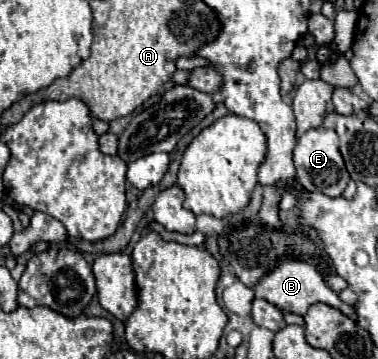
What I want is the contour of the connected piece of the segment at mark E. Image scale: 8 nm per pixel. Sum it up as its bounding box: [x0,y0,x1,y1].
[293,127,349,197]

